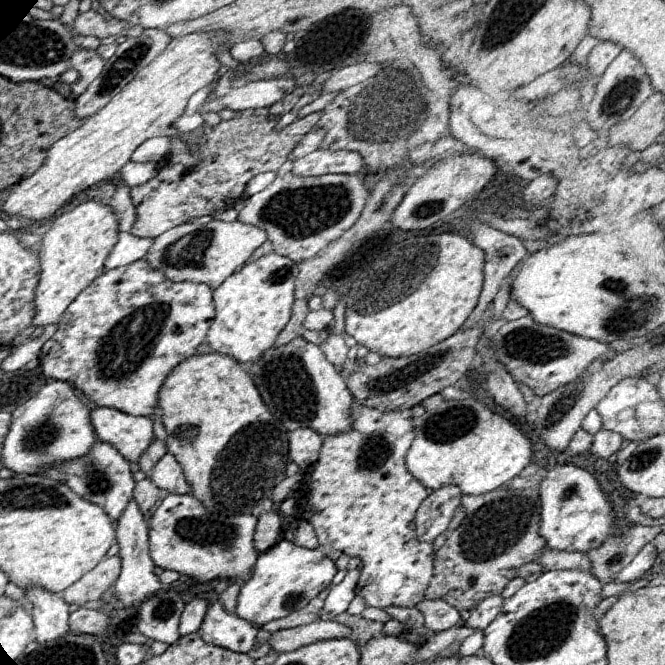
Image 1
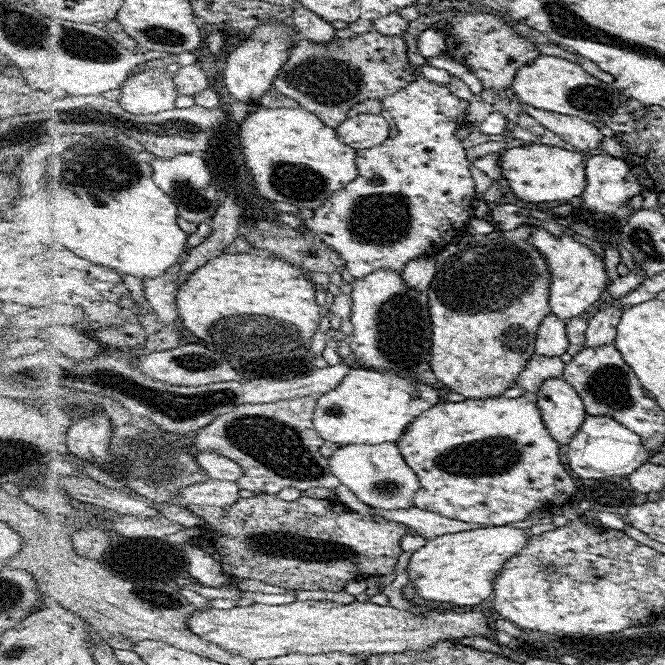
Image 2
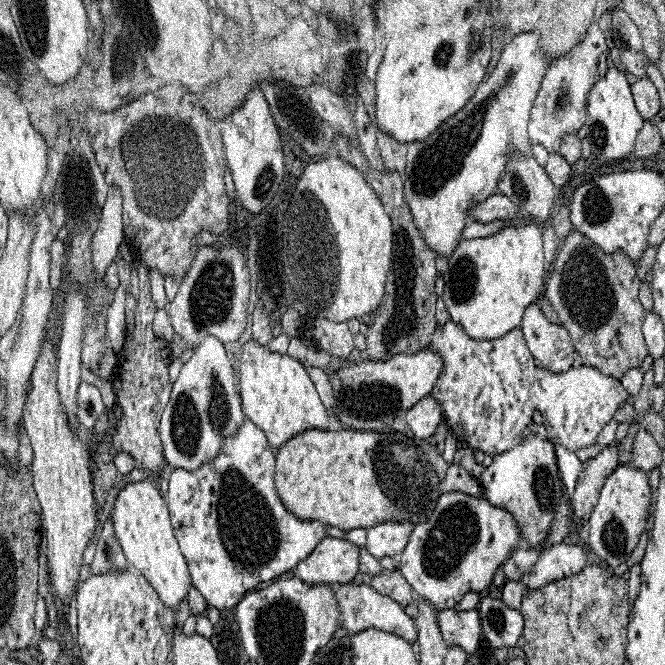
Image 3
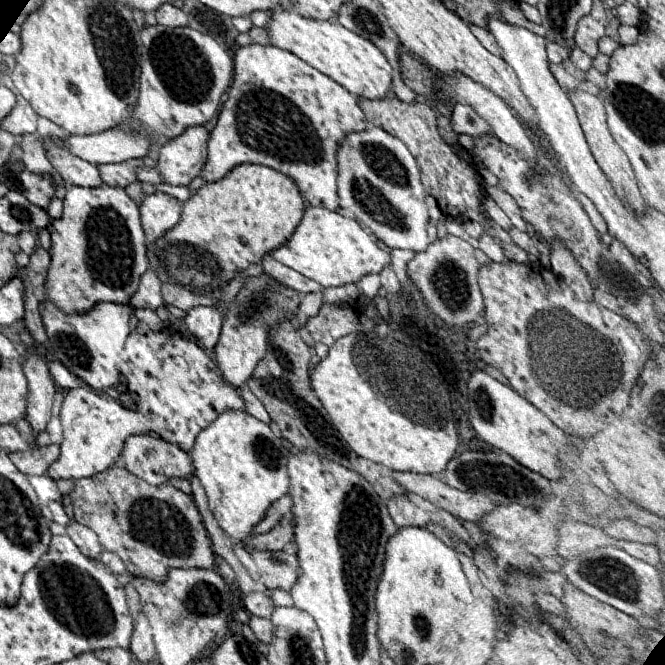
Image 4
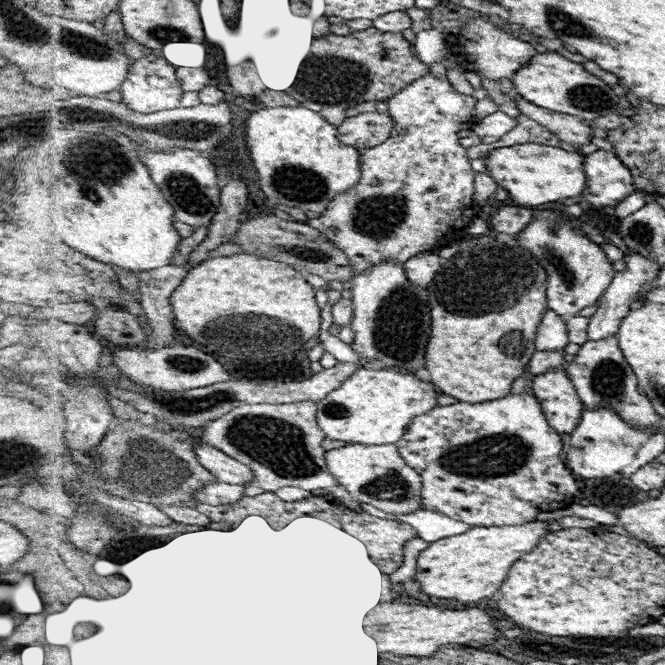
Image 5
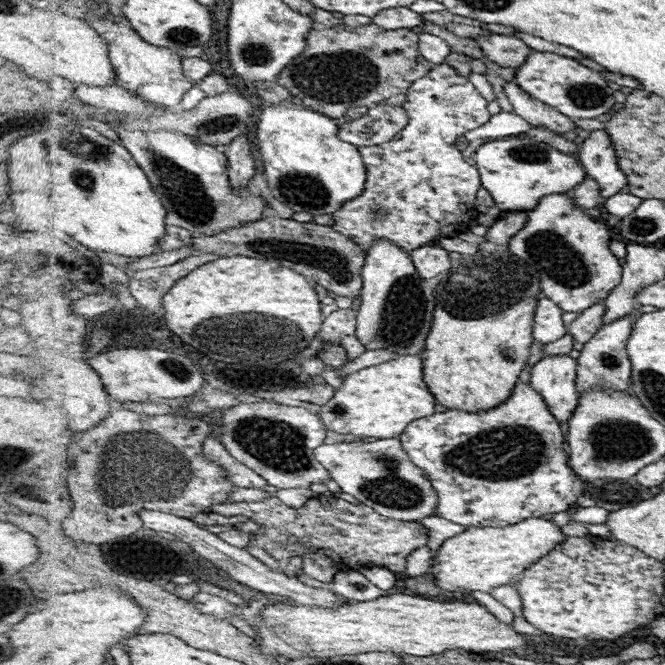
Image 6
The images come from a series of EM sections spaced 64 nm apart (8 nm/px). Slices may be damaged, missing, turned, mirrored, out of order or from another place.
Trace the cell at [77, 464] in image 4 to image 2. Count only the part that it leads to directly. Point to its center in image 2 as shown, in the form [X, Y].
[411, 190]

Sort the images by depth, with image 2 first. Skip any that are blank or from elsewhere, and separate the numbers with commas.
2, 5, 1, 6, 3, 4

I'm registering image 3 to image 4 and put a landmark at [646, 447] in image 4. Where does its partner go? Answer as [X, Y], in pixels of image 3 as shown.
[162, 46]

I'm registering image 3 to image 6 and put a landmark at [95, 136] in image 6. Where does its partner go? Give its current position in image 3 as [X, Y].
[482, 63]

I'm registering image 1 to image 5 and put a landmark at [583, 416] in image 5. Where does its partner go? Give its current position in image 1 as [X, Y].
[87, 429]

